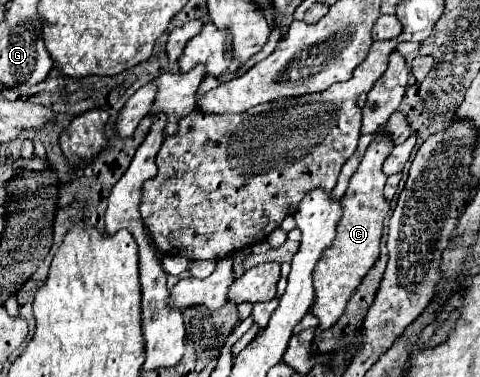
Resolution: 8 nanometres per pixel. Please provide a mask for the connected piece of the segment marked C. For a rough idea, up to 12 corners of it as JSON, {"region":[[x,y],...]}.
{"region":[[379,132],[341,198],[341,222],[313,272],[311,314],[337,324],[379,258],[389,202]]}

